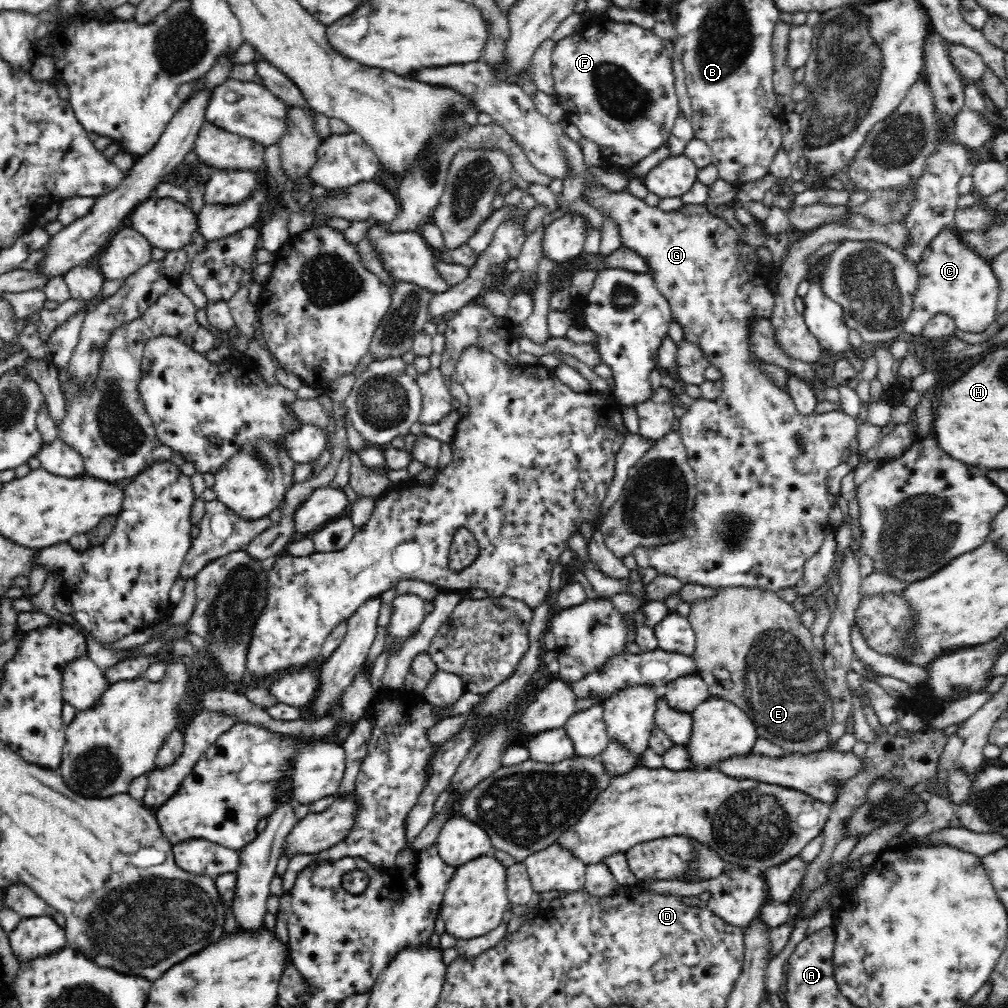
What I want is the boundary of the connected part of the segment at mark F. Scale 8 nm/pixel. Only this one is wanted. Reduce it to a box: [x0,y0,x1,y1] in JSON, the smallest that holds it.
[551,20,679,166]

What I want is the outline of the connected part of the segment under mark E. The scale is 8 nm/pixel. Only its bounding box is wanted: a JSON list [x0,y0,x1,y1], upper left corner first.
[687,587,833,754]

